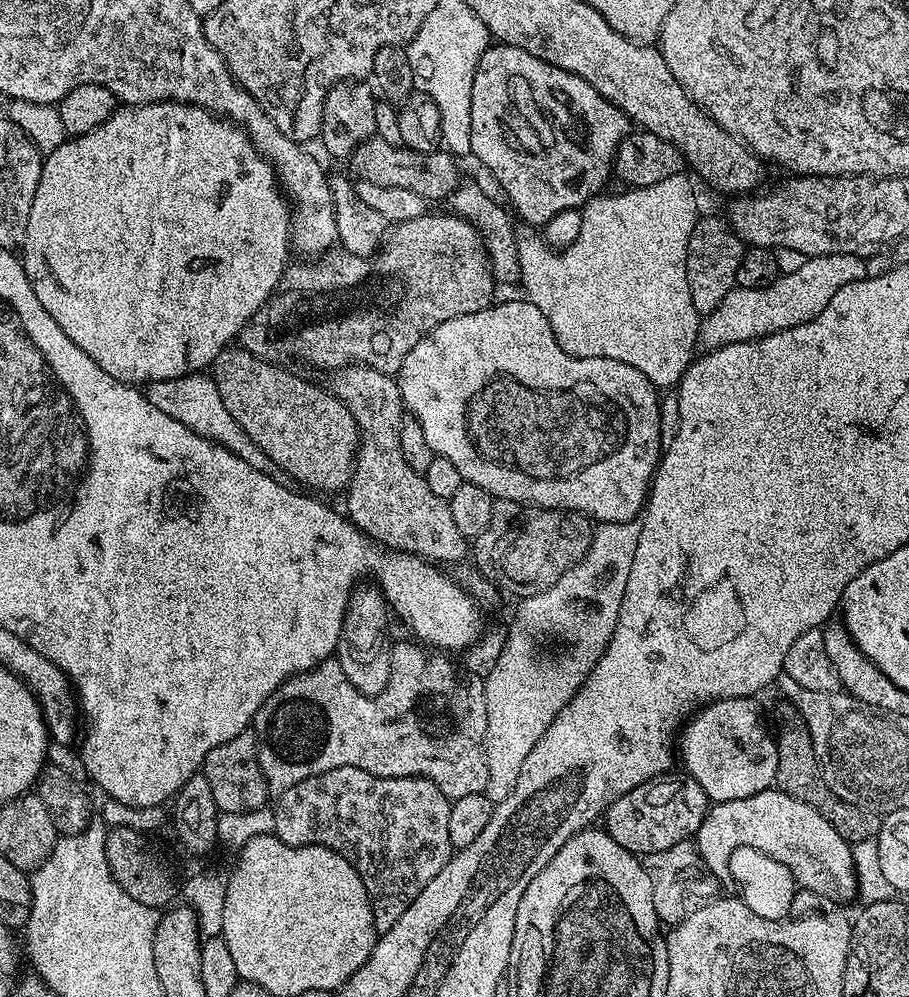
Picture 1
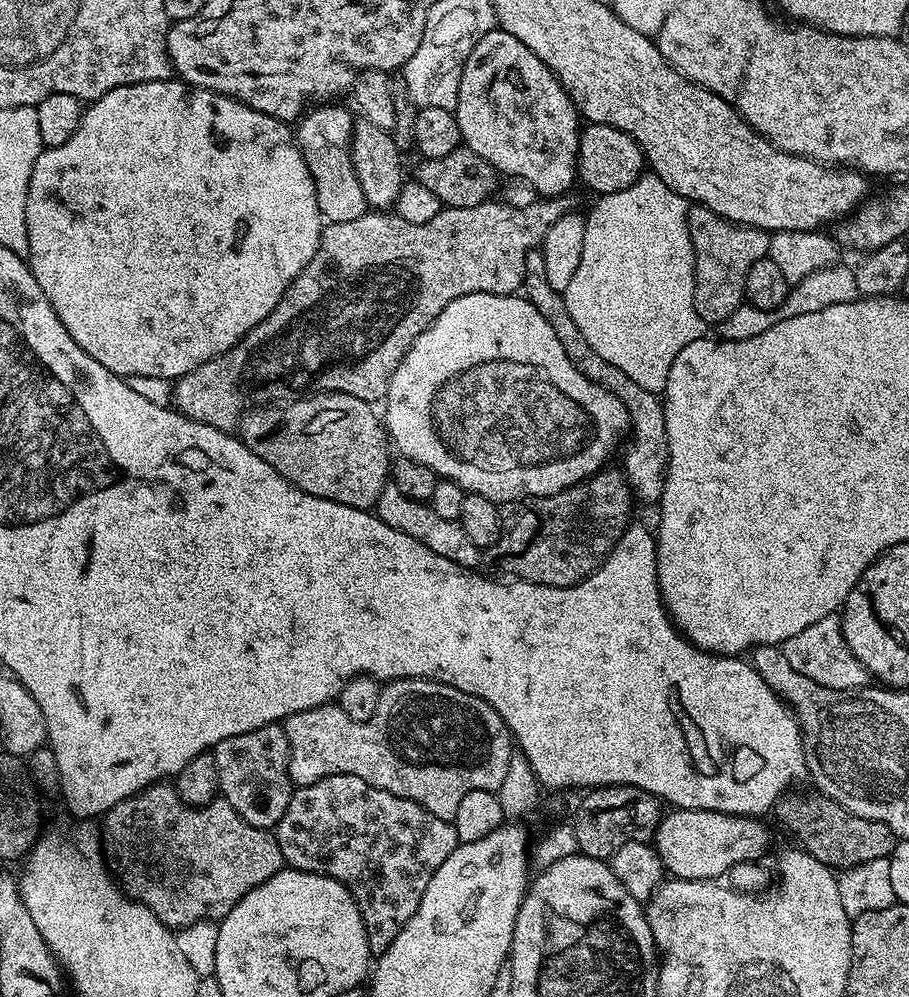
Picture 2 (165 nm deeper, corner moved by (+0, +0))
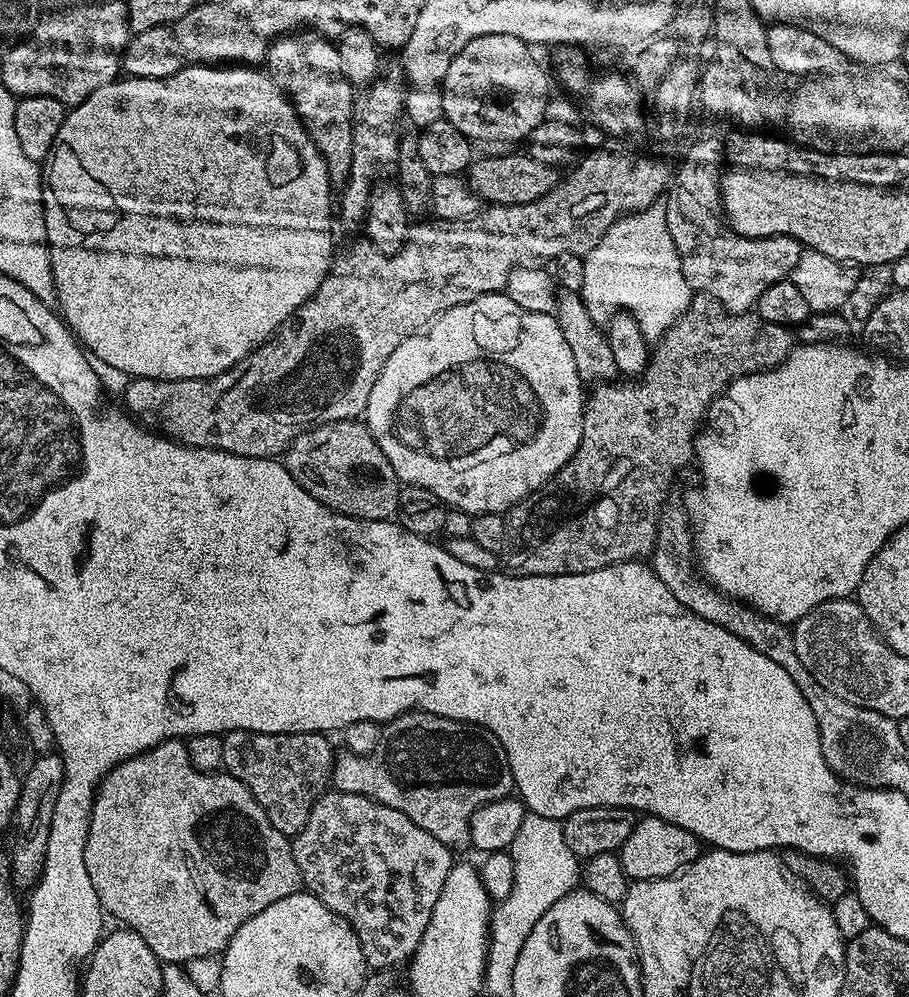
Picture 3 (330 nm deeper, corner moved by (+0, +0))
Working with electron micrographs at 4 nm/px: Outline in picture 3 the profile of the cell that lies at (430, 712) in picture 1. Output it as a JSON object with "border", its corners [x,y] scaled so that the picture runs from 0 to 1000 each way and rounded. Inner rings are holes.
{"border":[[[444,714],[438,720],[427,723],[426,726],[419,729],[416,752],[410,757],[395,758],[382,752],[375,753],[375,755],[375,758],[373,755],[365,764],[364,789],[369,793],[398,796],[420,808],[429,808],[429,812],[438,812],[442,816],[447,816],[447,820],[451,820],[451,824],[457,824],[459,828],[464,828],[464,832],[469,832],[469,837],[477,837],[477,841],[482,841],[482,845],[486,845],[492,851],[498,853],[505,853],[505,851],[514,852],[516,850],[517,820],[521,820],[521,812],[526,812],[535,804],[550,802],[552,799],[560,797],[565,790],[563,777],[561,776],[561,764],[557,760],[557,756],[552,752],[548,740],[543,740],[543,736],[539,736],[536,730],[527,726],[514,726],[507,722],[491,720],[482,716],[473,716],[472,714]]]}

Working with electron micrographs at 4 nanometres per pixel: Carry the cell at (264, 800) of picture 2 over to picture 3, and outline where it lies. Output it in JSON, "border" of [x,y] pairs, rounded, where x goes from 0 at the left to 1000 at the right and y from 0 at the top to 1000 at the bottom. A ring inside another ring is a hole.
{"border":[[[252,734],[246,738],[245,773],[252,774],[293,812],[297,828],[318,841],[328,838],[345,804],[365,785],[367,753],[355,734],[320,734],[288,736],[287,734]]]}

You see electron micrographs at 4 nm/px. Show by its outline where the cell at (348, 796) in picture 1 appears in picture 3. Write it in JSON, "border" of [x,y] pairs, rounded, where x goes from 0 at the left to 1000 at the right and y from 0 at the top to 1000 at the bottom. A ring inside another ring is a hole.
{"border":[[[358,792],[345,804],[345,808],[341,812],[341,820],[337,820],[337,828],[332,828],[328,838],[320,840],[320,845],[323,865],[328,865],[333,890],[344,899],[351,901],[360,911],[367,913],[367,917],[372,917],[387,930],[389,937],[394,937],[394,945],[398,949],[398,957],[403,961],[406,972],[422,973],[418,971],[431,971],[435,967],[440,966],[443,968],[457,957],[460,945],[464,945],[464,937],[469,935],[469,929],[473,925],[477,905],[482,905],[482,897],[486,897],[486,889],[491,889],[491,881],[499,866],[498,852],[482,845],[482,841],[477,841],[477,837],[469,837],[469,832],[464,832],[464,828],[459,828],[457,824],[451,824],[451,820],[447,820],[447,816],[442,816],[438,812],[429,812],[429,808],[420,808],[398,796],[385,796],[369,792]]]}

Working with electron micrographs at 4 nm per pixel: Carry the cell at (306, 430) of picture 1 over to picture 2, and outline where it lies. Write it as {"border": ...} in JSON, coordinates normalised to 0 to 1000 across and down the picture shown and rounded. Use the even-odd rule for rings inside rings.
{"border":[[[375,393],[347,394],[325,403],[296,406],[270,414],[262,429],[273,450],[296,463],[321,486],[350,499],[405,512],[413,509],[429,479],[431,453],[429,438],[419,416],[406,402]]]}

